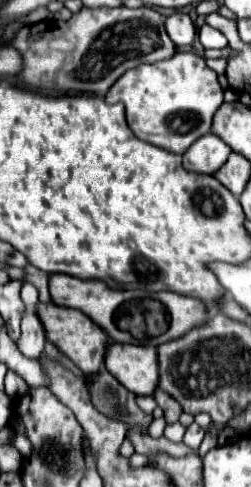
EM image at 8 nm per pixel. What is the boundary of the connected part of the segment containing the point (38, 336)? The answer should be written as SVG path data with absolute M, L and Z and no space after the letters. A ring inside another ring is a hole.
M34 308L24 310L22 312L22 336L18 340L18 350L26 358L38 358L40 352L44 350L44 342L46 342L46 332L38 318L38 312Z

